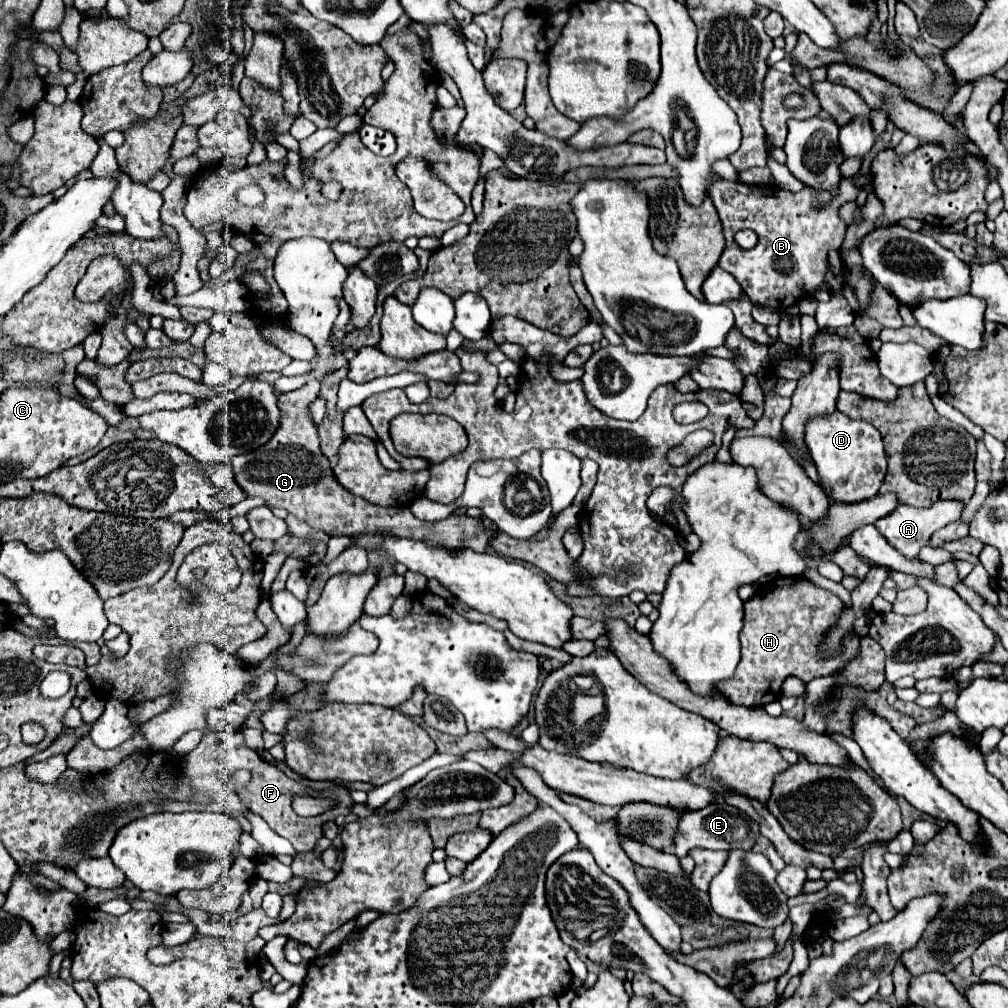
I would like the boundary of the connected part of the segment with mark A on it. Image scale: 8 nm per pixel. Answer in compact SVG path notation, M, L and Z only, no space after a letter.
M941 499L937 501L935 505L931 507L925 507L925 509L917 509L917 507L911 507L911 505L899 505L891 515L887 517L881 517L875 521L875 527L881 531L881 535L897 549L897 551L903 551L905 557L913 559L919 555L919 551L929 543L931 535L937 531L937 529L943 529L947 523L953 523L961 517L961 511L963 511L963 501L957 501L957 499Z

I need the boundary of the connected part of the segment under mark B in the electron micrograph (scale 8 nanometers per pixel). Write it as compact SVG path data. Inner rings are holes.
M721 179L721 183L715 183L709 191L727 239L719 267L737 279L753 304L767 305L775 310L784 309L797 305L799 299L813 295L817 289L839 291L851 305L853 313L871 317L883 327L901 327L903 321L897 319L899 301L889 291L871 279L873 291L869 293L869 303L867 307L861 307L855 289L851 289L843 273L843 263L837 249L845 239L847 225L839 217L839 209L845 201L857 199L857 193L857 181L851 179L839 181L837 195L831 191L815 191L811 187L791 193L779 189L777 185L745 185ZM739 229L753 229L759 235L759 243L753 249L741 249L733 237Z

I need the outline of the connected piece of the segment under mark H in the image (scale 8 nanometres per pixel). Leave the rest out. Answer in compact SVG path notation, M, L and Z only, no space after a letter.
M779 577L761 587L765 589L759 589L749 601L745 601L745 625L739 633L741 661L737 671L727 683L719 683L719 689L729 695L733 703L747 707L779 699L781 683L789 675L811 681L835 673L857 655L859 647L859 637L853 633L843 639L843 651L833 659L819 659L815 653L825 631L835 623L843 609L843 601L831 591L815 587L799 577Z

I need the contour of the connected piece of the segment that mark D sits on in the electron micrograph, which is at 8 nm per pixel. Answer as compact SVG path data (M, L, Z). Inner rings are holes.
M835 411L829 417L819 417L805 425L805 443L811 451L813 463L821 477L821 489L831 503L859 503L879 493L887 473L887 459L883 451L881 433L865 421L855 421Z

